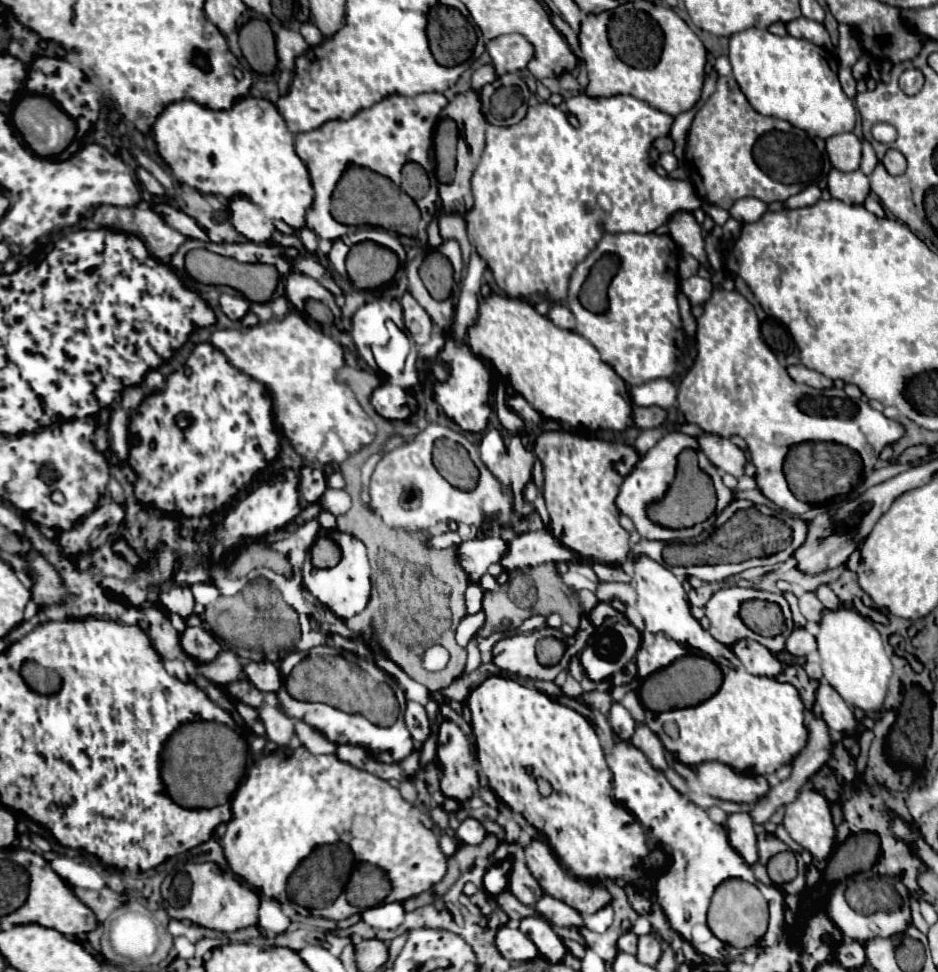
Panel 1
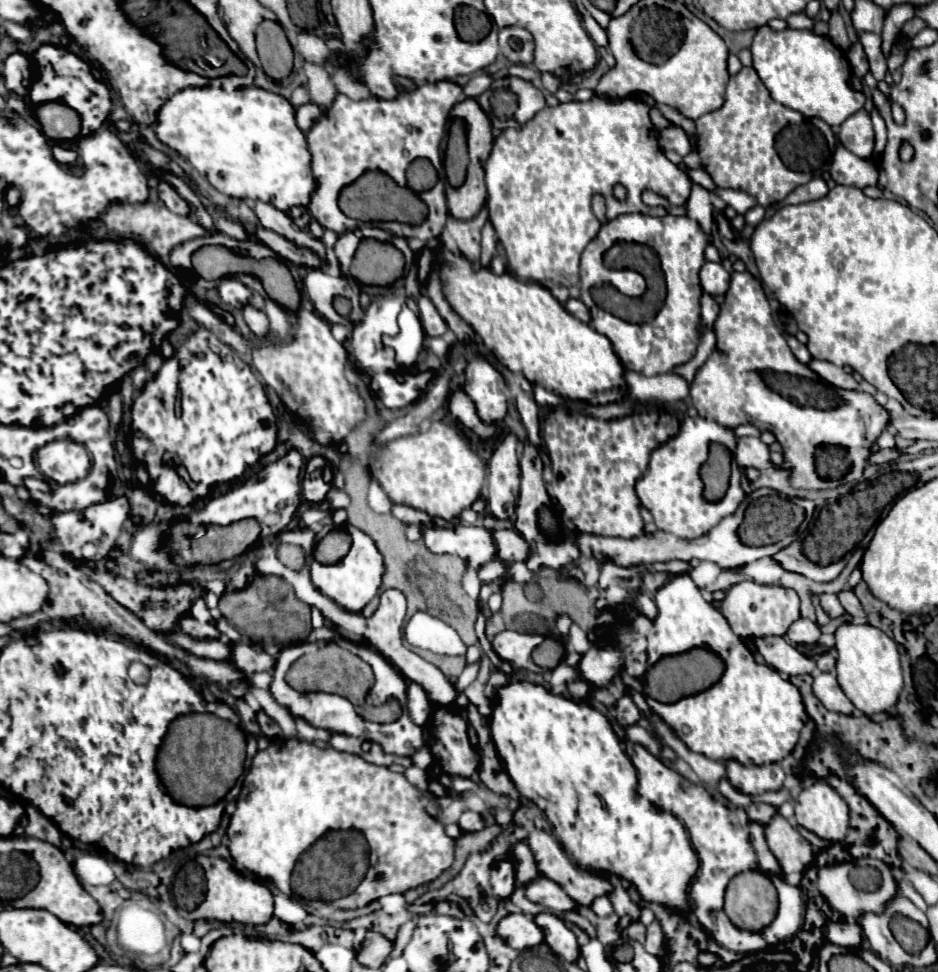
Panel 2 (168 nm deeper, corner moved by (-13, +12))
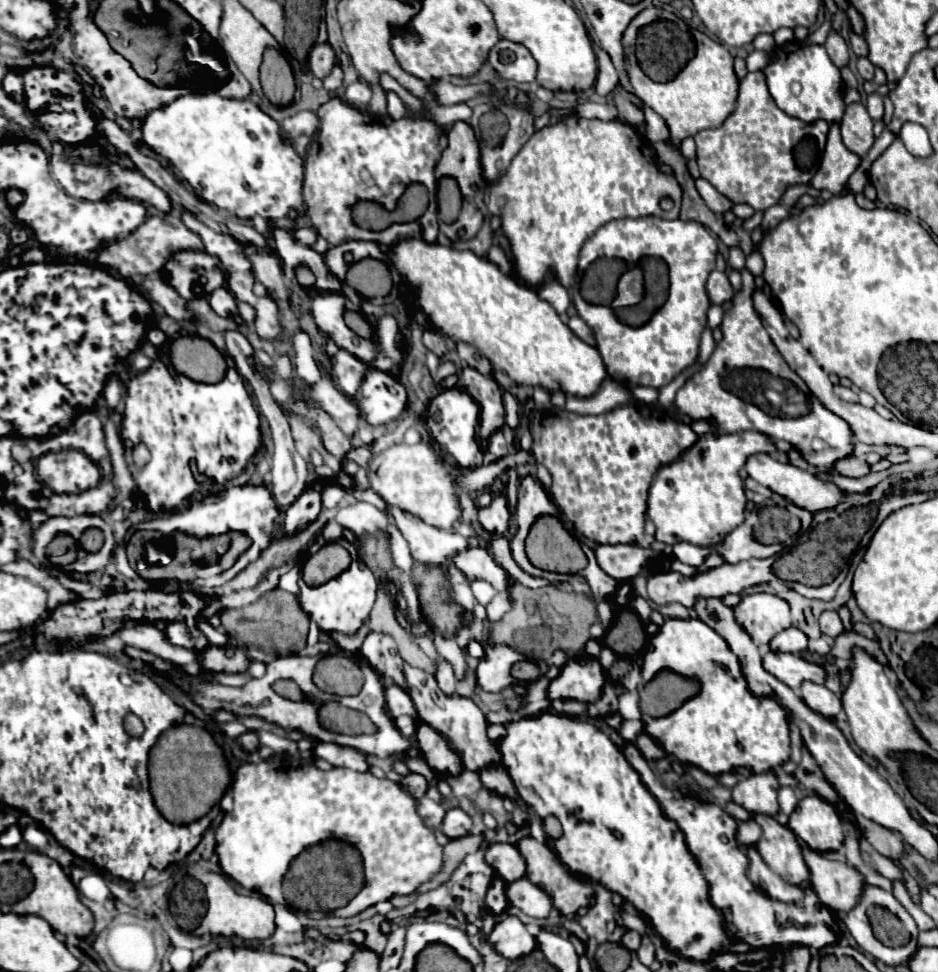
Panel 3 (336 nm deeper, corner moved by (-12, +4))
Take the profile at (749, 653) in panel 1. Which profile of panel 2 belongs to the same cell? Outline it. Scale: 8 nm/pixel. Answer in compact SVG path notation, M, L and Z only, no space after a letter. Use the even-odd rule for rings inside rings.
M768 636L754 640L758 654L764 662L780 674L798 676L798 674L812 674L816 664L814 660L800 654L794 646L790 646L782 636Z

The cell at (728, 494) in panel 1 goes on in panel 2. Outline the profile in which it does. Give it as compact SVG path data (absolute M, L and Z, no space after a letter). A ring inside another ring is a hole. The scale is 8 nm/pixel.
M686 416L680 424L680 432L652 452L648 472L636 484L636 494L642 500L642 506L648 508L650 514L654 516L654 522L660 530L672 532L680 538L700 538L706 532L710 532L724 516L736 512L736 508L742 504L746 494L740 486L742 474L738 474L736 462L732 466L728 492L724 494L724 498L718 502L708 502L702 496L704 482L700 478L700 466L706 462L710 442L718 442L726 448L734 448L736 436L730 428L720 426L712 420L704 420L700 416L696 418Z

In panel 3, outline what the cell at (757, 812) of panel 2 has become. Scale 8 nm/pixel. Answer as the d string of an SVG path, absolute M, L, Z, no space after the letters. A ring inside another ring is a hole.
M745 820L737 828L737 840L743 846L757 844L759 842L759 836L761 836L761 828L759 828L759 824L755 820Z

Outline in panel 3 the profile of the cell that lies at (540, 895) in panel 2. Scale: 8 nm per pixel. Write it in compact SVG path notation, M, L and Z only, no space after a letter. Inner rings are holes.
M527 878L507 884L507 898L513 906L523 910L531 918L547 918L553 910L551 898L539 886L531 884Z

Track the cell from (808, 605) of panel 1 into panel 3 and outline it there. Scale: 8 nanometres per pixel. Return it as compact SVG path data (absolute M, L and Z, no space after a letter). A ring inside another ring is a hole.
M835 610L823 612L821 618L819 618L819 622L821 622L821 632L827 634L827 636L831 636L831 638L835 638L837 634L843 632L843 622L841 622L841 618L839 618L839 614Z

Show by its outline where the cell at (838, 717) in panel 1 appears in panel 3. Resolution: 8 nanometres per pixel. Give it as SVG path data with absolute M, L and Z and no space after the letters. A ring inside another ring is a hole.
M803 682L799 688L799 694L803 698L803 702L817 714L825 716L825 718L835 718L843 706L841 700L823 684L815 684L815 682Z

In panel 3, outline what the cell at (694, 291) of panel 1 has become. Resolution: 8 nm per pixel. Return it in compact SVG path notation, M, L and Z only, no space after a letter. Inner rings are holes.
M713 270L709 274L709 278L707 278L707 294L709 294L711 304L723 304L723 302L727 302L727 300L733 298L735 290L731 288L725 272Z

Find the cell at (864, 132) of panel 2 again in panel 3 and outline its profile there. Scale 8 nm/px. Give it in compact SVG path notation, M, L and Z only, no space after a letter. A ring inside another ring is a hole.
M849 104L841 120L843 144L857 156L865 156L875 142L873 120L869 118L863 104Z

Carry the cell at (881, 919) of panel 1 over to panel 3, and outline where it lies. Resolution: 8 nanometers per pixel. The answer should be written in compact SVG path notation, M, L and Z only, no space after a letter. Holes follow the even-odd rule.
M803 848L811 872L811 886L819 900L837 914L847 914L859 904L865 888L865 876L845 862L833 862L809 848Z

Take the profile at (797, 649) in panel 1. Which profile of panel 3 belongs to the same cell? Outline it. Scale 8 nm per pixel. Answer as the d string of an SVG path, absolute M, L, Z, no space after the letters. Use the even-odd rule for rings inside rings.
M791 626L791 628L779 632L779 636L775 636L769 646L771 646L771 650L775 650L775 652L799 654L799 652L805 652L805 650L807 650L807 636L805 636L799 628Z

